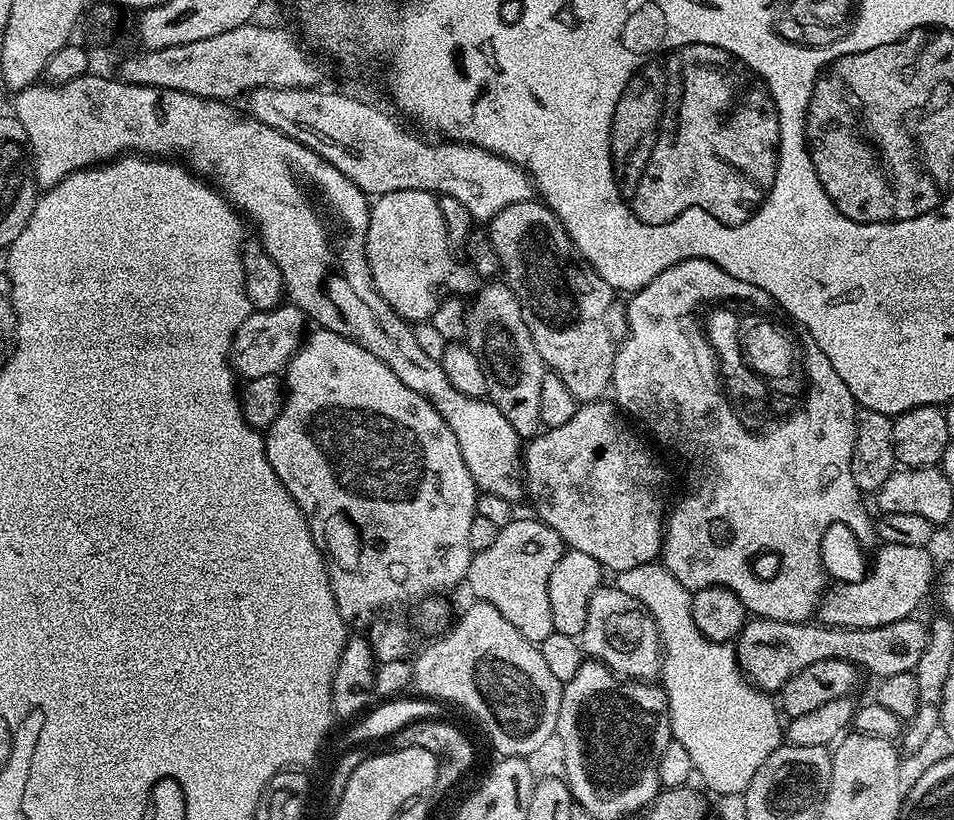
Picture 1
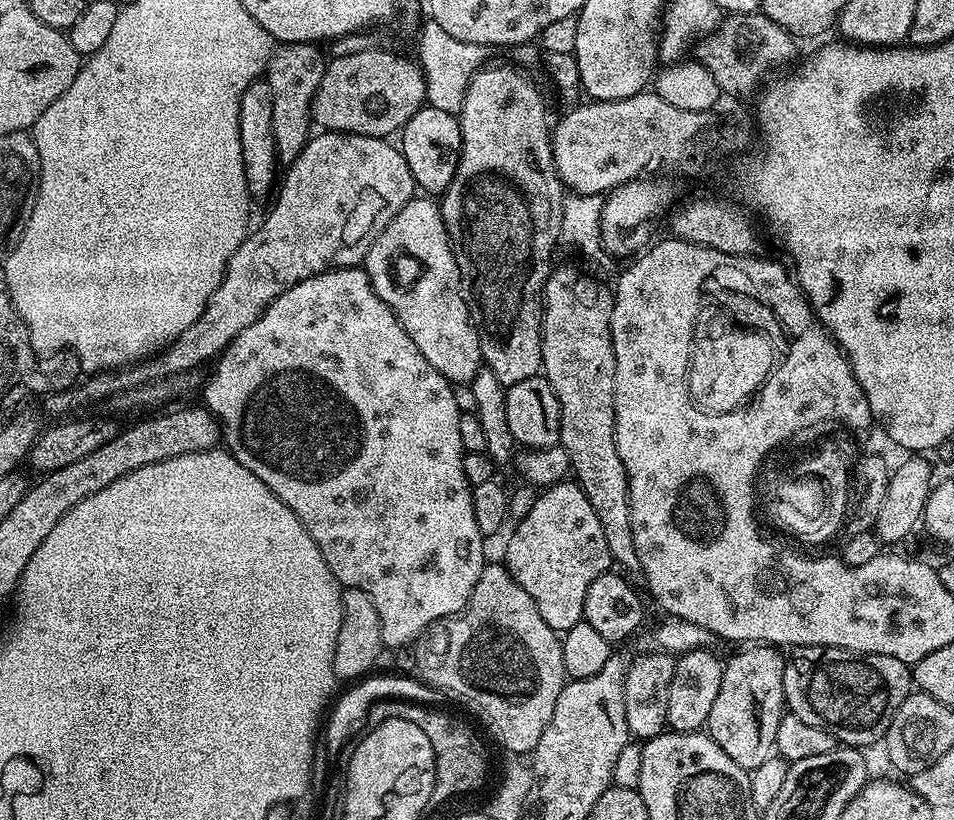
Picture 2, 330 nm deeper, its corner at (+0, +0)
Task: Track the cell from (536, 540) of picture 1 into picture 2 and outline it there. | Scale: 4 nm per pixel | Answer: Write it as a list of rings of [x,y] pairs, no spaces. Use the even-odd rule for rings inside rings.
[[[565,478],[558,484],[547,485],[537,495],[530,514],[515,527],[503,563],[514,582],[534,598],[534,606],[538,606],[546,626],[558,634],[568,632],[570,626],[584,619],[586,590],[590,590],[594,578],[614,564],[610,546],[606,546],[606,534],[602,534],[602,522],[598,522],[590,498],[586,498],[579,484]]]

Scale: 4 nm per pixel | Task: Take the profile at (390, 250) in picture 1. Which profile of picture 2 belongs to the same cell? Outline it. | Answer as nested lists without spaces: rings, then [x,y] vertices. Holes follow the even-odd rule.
[[[424,194],[406,202],[406,206],[398,210],[390,226],[386,226],[382,234],[378,234],[362,267],[368,273],[374,290],[384,299],[386,306],[390,306],[406,334],[410,334],[410,342],[414,342],[414,346],[422,350],[422,358],[426,358],[426,362],[430,362],[430,366],[434,366],[438,374],[446,377],[449,384],[471,384],[482,367],[480,335],[476,332],[472,313],[468,310],[468,301],[462,291],[456,255],[452,252],[452,242],[448,238],[439,203]]]

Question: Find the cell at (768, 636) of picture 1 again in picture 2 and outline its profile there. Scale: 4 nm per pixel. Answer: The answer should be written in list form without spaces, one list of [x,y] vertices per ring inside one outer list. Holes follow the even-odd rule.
[[[748,646],[745,652],[737,656],[727,657],[724,673],[722,674],[722,686],[718,690],[718,698],[714,698],[714,706],[710,706],[710,714],[706,731],[708,735],[730,754],[738,766],[749,770],[762,766],[774,754],[776,747],[776,734],[778,722],[786,715],[784,703],[784,662],[785,657],[779,656],[777,649],[772,646]]]

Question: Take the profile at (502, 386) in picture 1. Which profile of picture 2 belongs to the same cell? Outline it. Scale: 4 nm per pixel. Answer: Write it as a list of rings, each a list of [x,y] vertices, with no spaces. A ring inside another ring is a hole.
[[[485,63],[482,68],[473,74],[465,92],[465,100],[461,104],[458,113],[460,129],[462,130],[462,146],[460,147],[460,161],[456,167],[454,178],[450,186],[442,194],[439,201],[440,213],[444,219],[444,225],[448,231],[448,238],[452,242],[452,252],[456,255],[456,265],[460,271],[460,283],[466,293],[468,310],[472,313],[476,325],[476,332],[480,335],[480,354],[483,363],[492,371],[494,378],[505,386],[514,382],[522,382],[522,378],[530,378],[541,371],[540,341],[542,339],[542,313],[544,310],[544,287],[549,276],[554,271],[552,264],[552,251],[556,244],[561,243],[560,231],[562,230],[562,214],[566,189],[554,166],[554,154],[552,153],[552,134],[550,120],[548,124],[548,112],[544,109],[544,100],[536,89],[536,84],[520,68],[512,64]]]

